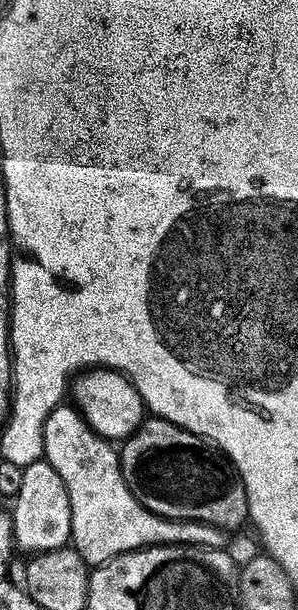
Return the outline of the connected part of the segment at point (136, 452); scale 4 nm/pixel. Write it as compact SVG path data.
M146 419L142 425L125 439L120 449L122 474L136 499L148 511L169 521L191 521L204 523L234 535L250 521L250 500L241 475L225 453L206 438L187 429L180 429L176 423L161 419Z

